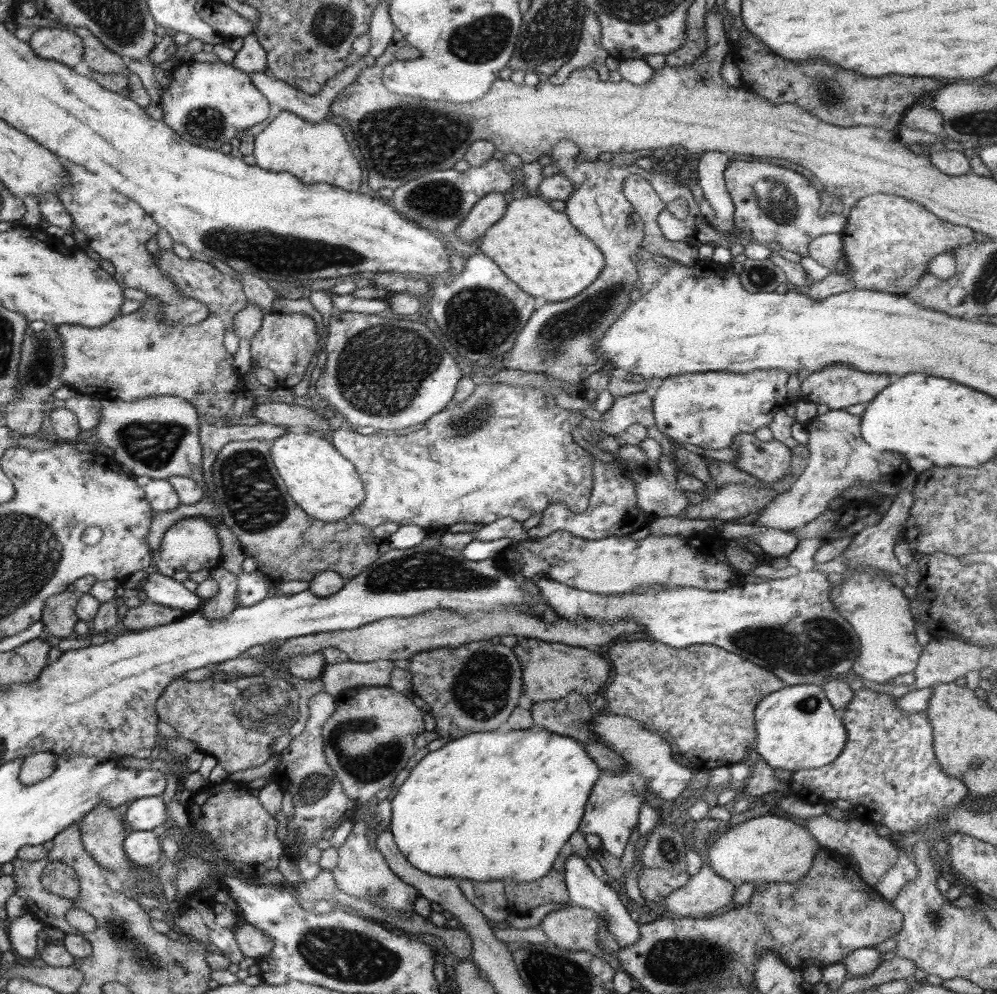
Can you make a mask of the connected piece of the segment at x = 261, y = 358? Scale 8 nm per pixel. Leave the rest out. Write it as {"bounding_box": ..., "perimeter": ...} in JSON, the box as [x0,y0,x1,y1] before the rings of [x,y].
{"bounding_box":[251,312,319,389],"perimeter":[[[268,312],[262,320],[262,327],[251,342],[252,366],[261,370],[272,371],[284,388],[291,389],[301,380],[316,353],[319,343],[315,321],[304,314],[284,314]]]}

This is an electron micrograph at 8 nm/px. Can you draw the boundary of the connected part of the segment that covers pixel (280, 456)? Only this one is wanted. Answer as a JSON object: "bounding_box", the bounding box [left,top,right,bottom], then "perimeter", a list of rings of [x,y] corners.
{"bounding_box":[270,430,365,522],"perimeter":[[[291,430],[272,442],[270,452],[290,496],[308,516],[324,522],[336,522],[346,518],[364,502],[365,488],[355,466],[320,434]]]}

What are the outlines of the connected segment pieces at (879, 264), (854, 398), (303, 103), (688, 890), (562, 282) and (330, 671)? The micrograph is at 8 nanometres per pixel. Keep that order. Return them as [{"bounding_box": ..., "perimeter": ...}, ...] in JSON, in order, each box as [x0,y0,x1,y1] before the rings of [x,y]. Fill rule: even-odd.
[{"bounding_box":[839,193,974,295],"perimeter":[[[877,193],[872,199],[861,198],[848,214],[847,224],[839,233],[843,242],[843,256],[849,262],[847,277],[857,290],[883,291],[906,295],[916,289],[918,281],[927,273],[929,262],[938,254],[946,254],[974,240],[970,227],[940,220],[921,204],[903,196]]]},{"bounding_box":[799,365,898,410],"perimeter":[[[830,365],[818,372],[813,372],[801,382],[799,399],[814,404],[827,404],[829,410],[840,410],[848,408],[852,404],[870,402],[888,384],[892,384],[896,380],[898,380],[898,376],[860,372],[848,365]]]},{"bounding_box":[249,57,366,122],"perimeter":[[[362,57],[351,66],[344,67],[338,74],[336,74],[336,76],[328,79],[328,82],[324,84],[324,88],[315,95],[301,92],[300,90],[284,83],[283,80],[267,76],[264,72],[254,72],[249,75],[254,87],[268,99],[269,104],[276,104],[276,106],[280,106],[280,110],[294,112],[296,113],[296,116],[300,116],[300,118],[303,118],[308,122],[322,122],[326,116],[328,116],[333,100],[338,96],[338,94],[342,93],[344,88],[350,87],[350,85],[354,83],[356,77],[364,66],[366,66],[366,64]]]},{"bounding_box":[664,861,734,918],"perimeter":[[[706,861],[704,866],[702,865],[699,869],[699,872],[695,875],[690,875],[688,882],[678,890],[671,892],[664,899],[664,917],[679,917],[679,918],[696,918],[699,916],[704,916],[707,914],[707,917],[710,916],[710,912],[722,912],[726,909],[726,906],[732,901],[732,895],[734,894],[734,885],[730,880],[724,880],[721,876],[718,876],[712,869],[706,866]]]},{"bounding_box":[480,195,604,303],"perimeter":[[[537,195],[514,199],[505,213],[481,236],[480,250],[533,298],[560,303],[576,297],[604,268],[602,251],[572,226],[565,212],[556,211]]]},{"bounding_box":[320,659,394,696],"perimeter":[[[388,659],[365,663],[348,660],[326,663],[320,678],[324,692],[335,696],[348,688],[386,687],[394,669],[394,662]]]}]

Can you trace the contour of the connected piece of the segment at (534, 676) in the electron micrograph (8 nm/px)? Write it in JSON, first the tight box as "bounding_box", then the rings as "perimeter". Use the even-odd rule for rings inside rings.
{"bounding_box":[513,637,611,703],"perimeter":[[[519,637],[513,651],[519,660],[523,674],[524,694],[533,703],[536,701],[558,700],[571,692],[578,694],[599,693],[599,689],[610,680],[611,664],[594,651],[588,651],[584,647],[575,647],[562,642],[546,642],[537,638]]]}

